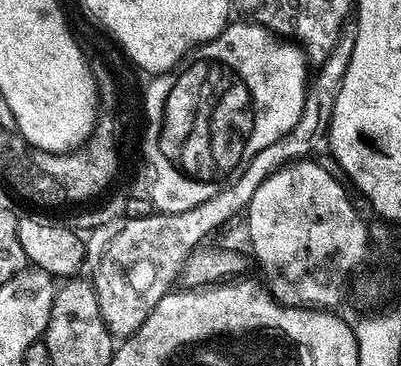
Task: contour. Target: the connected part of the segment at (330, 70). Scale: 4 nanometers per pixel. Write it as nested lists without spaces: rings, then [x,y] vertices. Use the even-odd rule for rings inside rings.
[[[355,21],[342,25],[334,47],[323,63],[319,64],[317,71],[320,72],[311,76],[308,99],[304,102],[304,116],[298,125],[294,125],[294,129],[290,129],[290,133],[278,137],[274,145],[266,145],[258,157],[252,158],[244,176],[237,183],[232,183],[222,193],[218,193],[218,197],[202,201],[202,205],[194,205],[194,209],[186,209],[180,215],[151,213],[148,216],[108,219],[93,229],[92,236],[87,236],[86,267],[92,270],[90,278],[96,288],[98,305],[106,325],[112,330],[113,338],[123,341],[140,328],[142,321],[150,317],[154,305],[158,305],[158,301],[162,301],[162,297],[173,290],[172,282],[182,275],[204,235],[230,222],[239,211],[241,214],[254,193],[258,193],[258,185],[262,185],[262,181],[275,175],[281,167],[287,167],[289,163],[313,154],[311,151],[316,138],[319,135],[321,138],[328,126],[336,90],[340,87],[346,65],[350,65],[350,57],[354,53],[357,33],[358,25]]]

